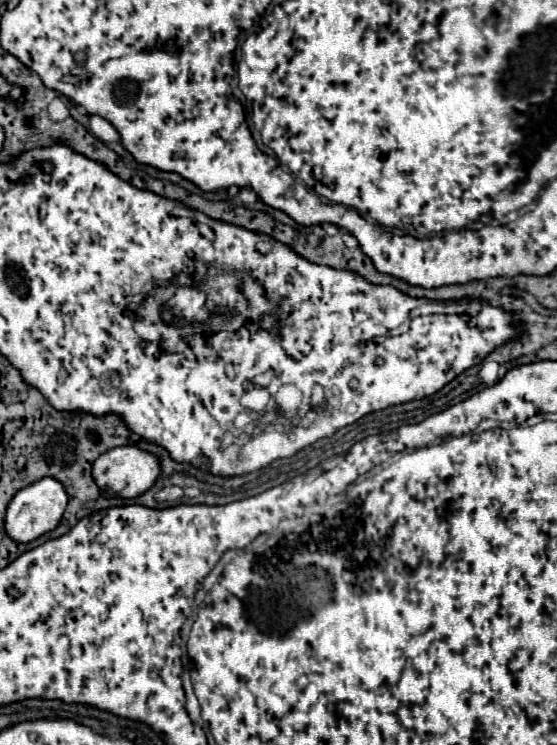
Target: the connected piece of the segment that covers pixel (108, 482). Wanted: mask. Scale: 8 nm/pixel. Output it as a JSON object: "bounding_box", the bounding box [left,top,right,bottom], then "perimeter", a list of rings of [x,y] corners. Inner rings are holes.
{"bounding_box":[93,446,161,498],"perimeter":[[[119,446],[119,448],[113,448],[105,454],[101,454],[95,462],[93,462],[93,480],[95,484],[99,486],[101,494],[103,496],[119,496],[119,498],[137,498],[141,496],[143,492],[147,492],[157,476],[161,474],[161,466],[159,466],[159,460],[149,454],[149,452],[143,452],[135,446]]]}

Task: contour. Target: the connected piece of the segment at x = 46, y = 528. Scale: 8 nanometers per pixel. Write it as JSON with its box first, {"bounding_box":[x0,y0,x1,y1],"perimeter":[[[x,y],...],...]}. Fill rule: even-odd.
{"bounding_box":[5,478,67,542],"perimeter":[[[41,478],[33,484],[29,484],[27,488],[19,490],[13,500],[7,506],[7,514],[5,514],[5,530],[7,534],[15,540],[15,542],[31,542],[47,532],[51,532],[67,506],[67,494],[63,490],[61,484],[57,484],[57,480],[53,478]]]}

